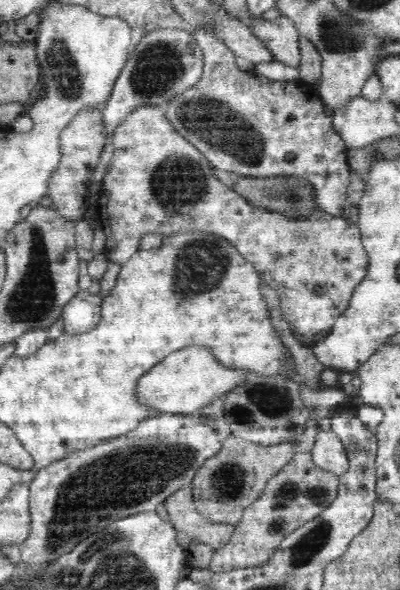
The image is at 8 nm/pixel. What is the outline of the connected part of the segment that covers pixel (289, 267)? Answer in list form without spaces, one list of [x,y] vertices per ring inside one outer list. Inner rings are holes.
[[[145,106],[130,113],[122,123],[118,123],[118,127],[114,129],[112,142],[114,142],[114,157],[110,161],[108,171],[104,173],[102,179],[102,189],[100,190],[99,199],[97,201],[97,209],[95,218],[98,220],[100,231],[106,235],[105,251],[109,261],[118,263],[123,266],[130,261],[130,258],[139,250],[141,240],[149,233],[162,233],[162,236],[177,235],[178,231],[202,231],[216,235],[230,242],[241,254],[248,263],[254,266],[254,269],[260,274],[261,279],[265,279],[278,292],[279,306],[283,317],[289,323],[293,333],[300,334],[302,338],[306,338],[311,345],[322,339],[333,328],[335,321],[341,313],[346,311],[349,306],[354,288],[366,277],[369,259],[365,247],[361,243],[360,228],[356,223],[350,223],[349,219],[340,216],[332,216],[328,212],[316,207],[314,213],[310,217],[300,217],[300,219],[290,219],[277,211],[268,211],[264,207],[254,207],[248,203],[239,193],[236,193],[232,188],[224,185],[218,176],[214,174],[214,167],[208,161],[208,158],[198,151],[196,146],[193,146],[184,136],[174,130],[168,116],[166,116],[167,107],[163,106]]]

